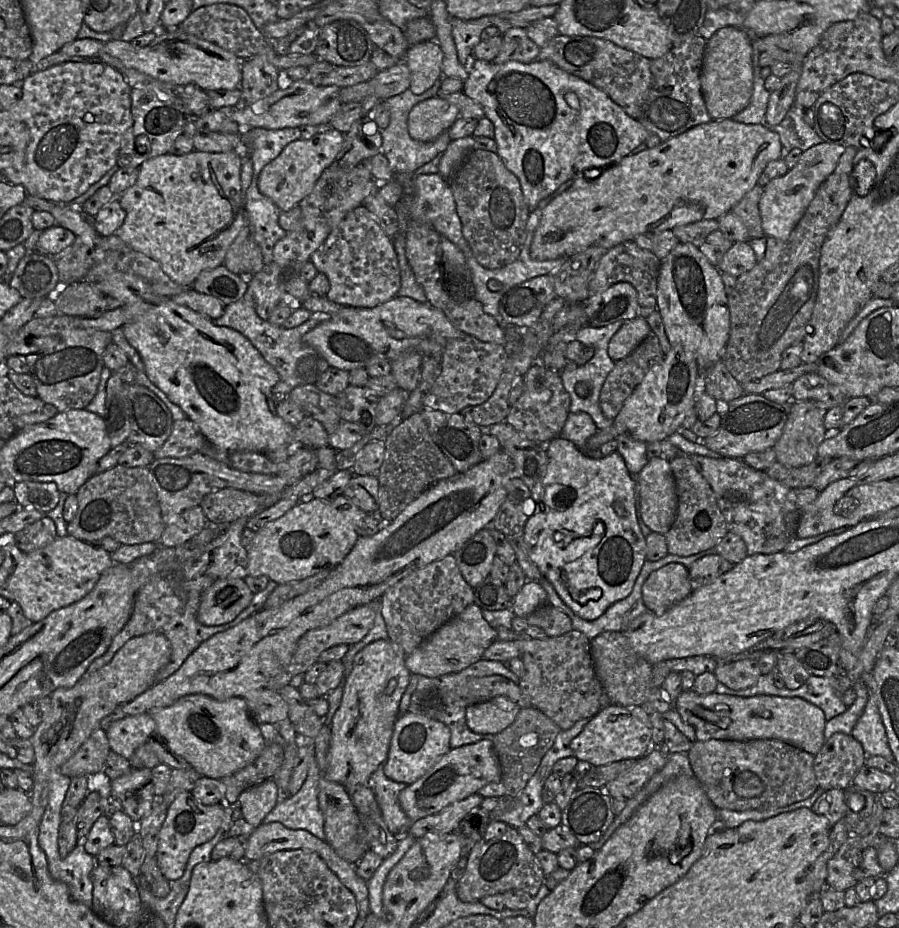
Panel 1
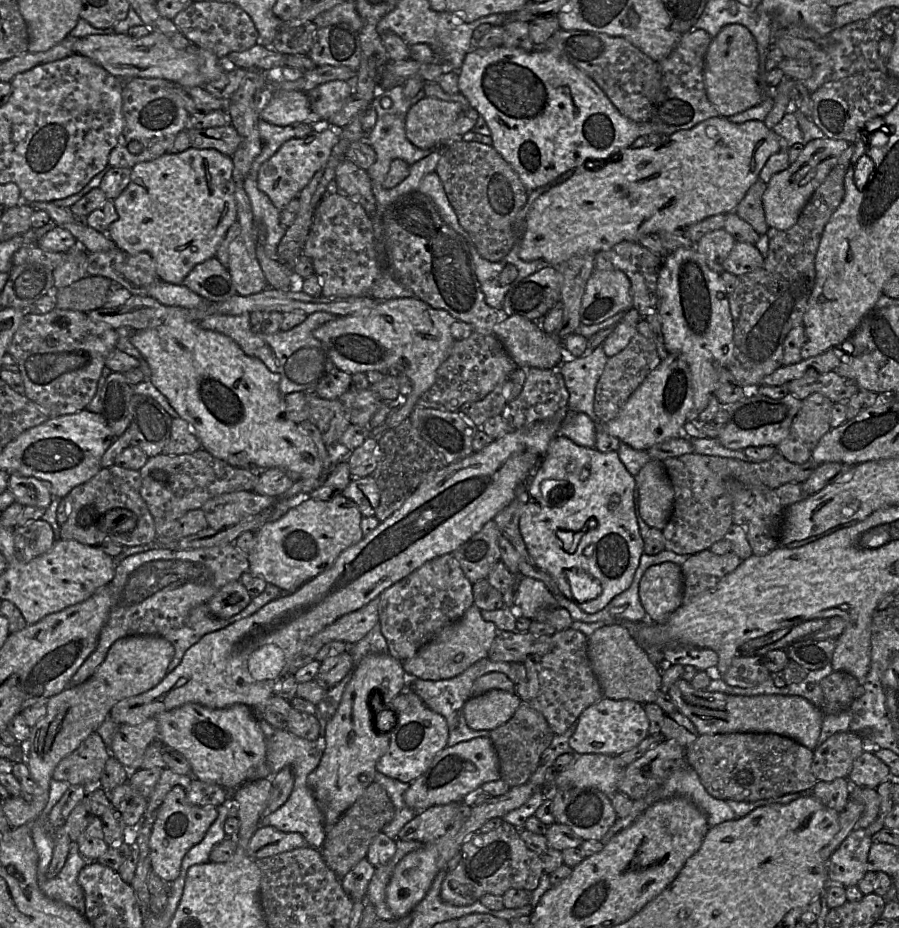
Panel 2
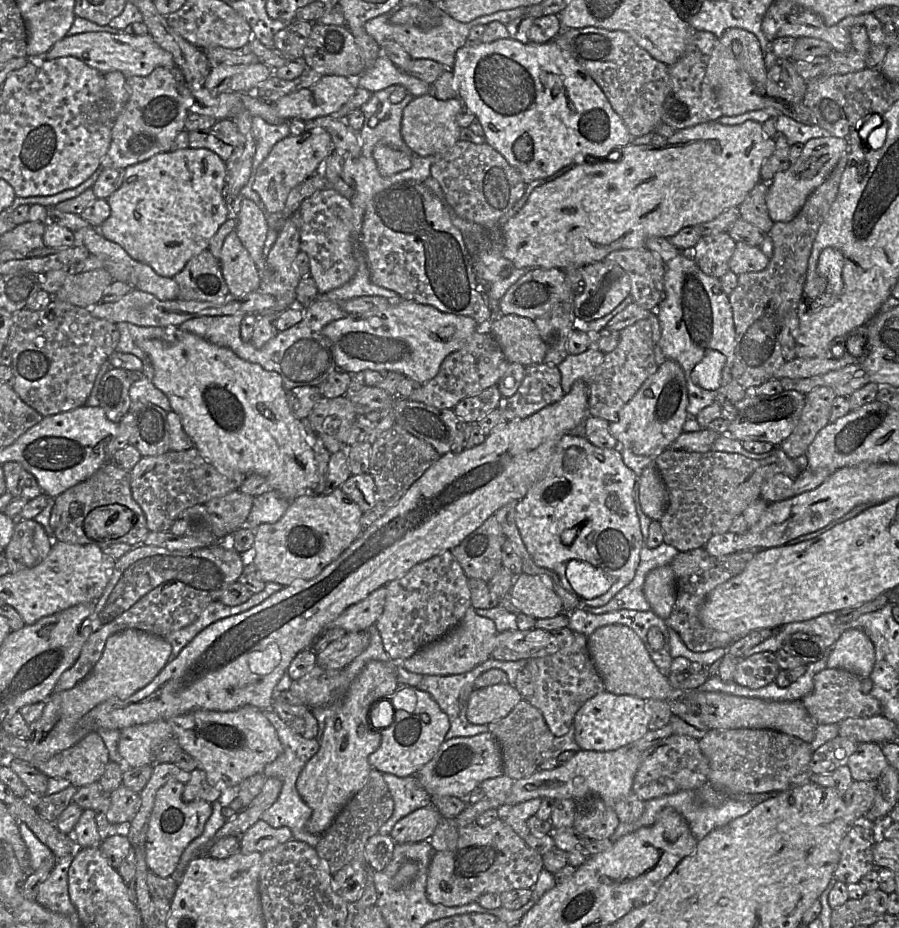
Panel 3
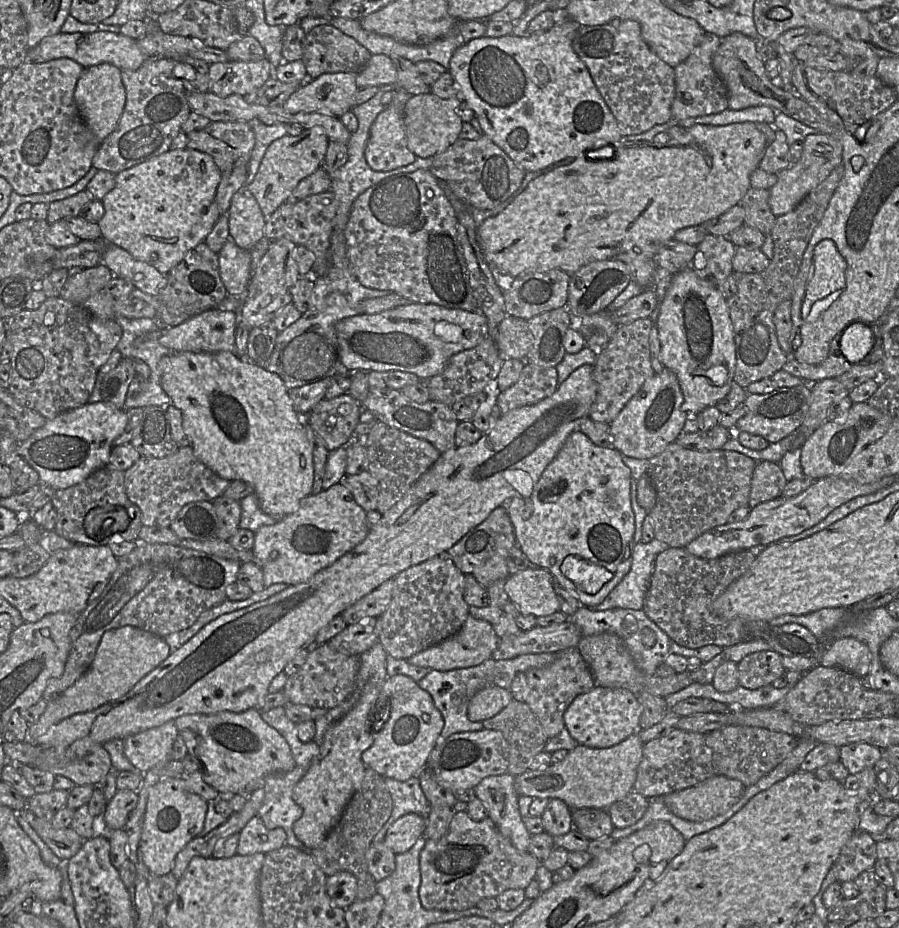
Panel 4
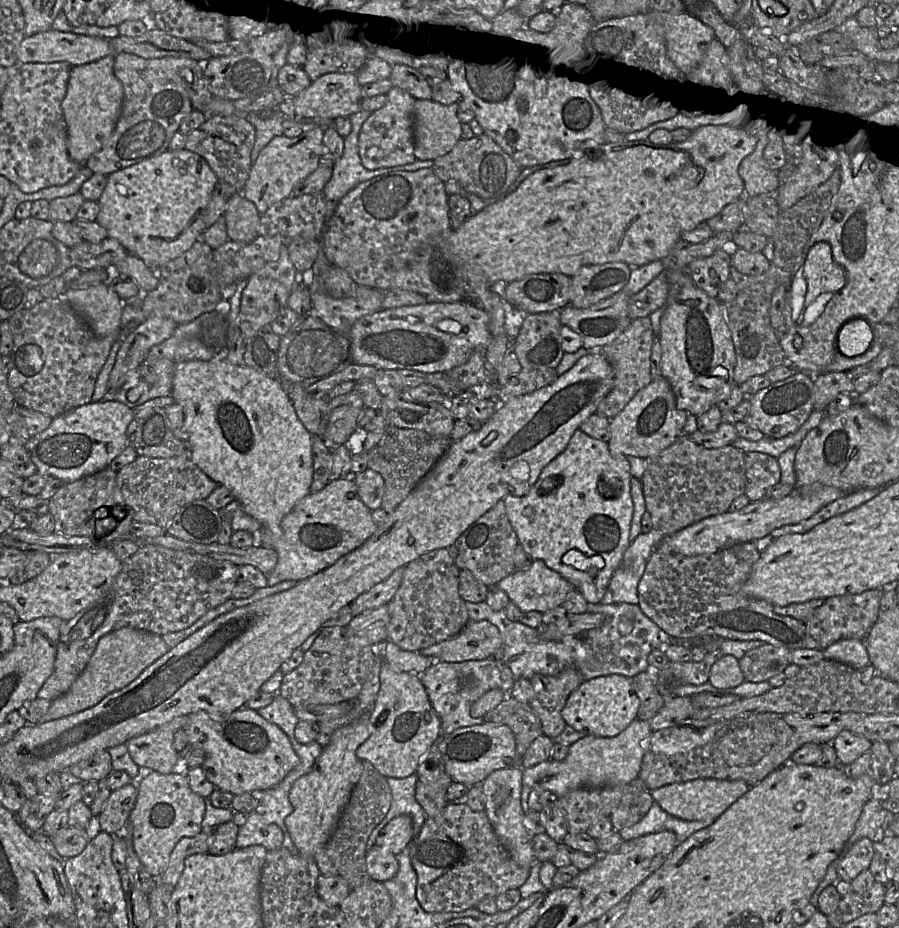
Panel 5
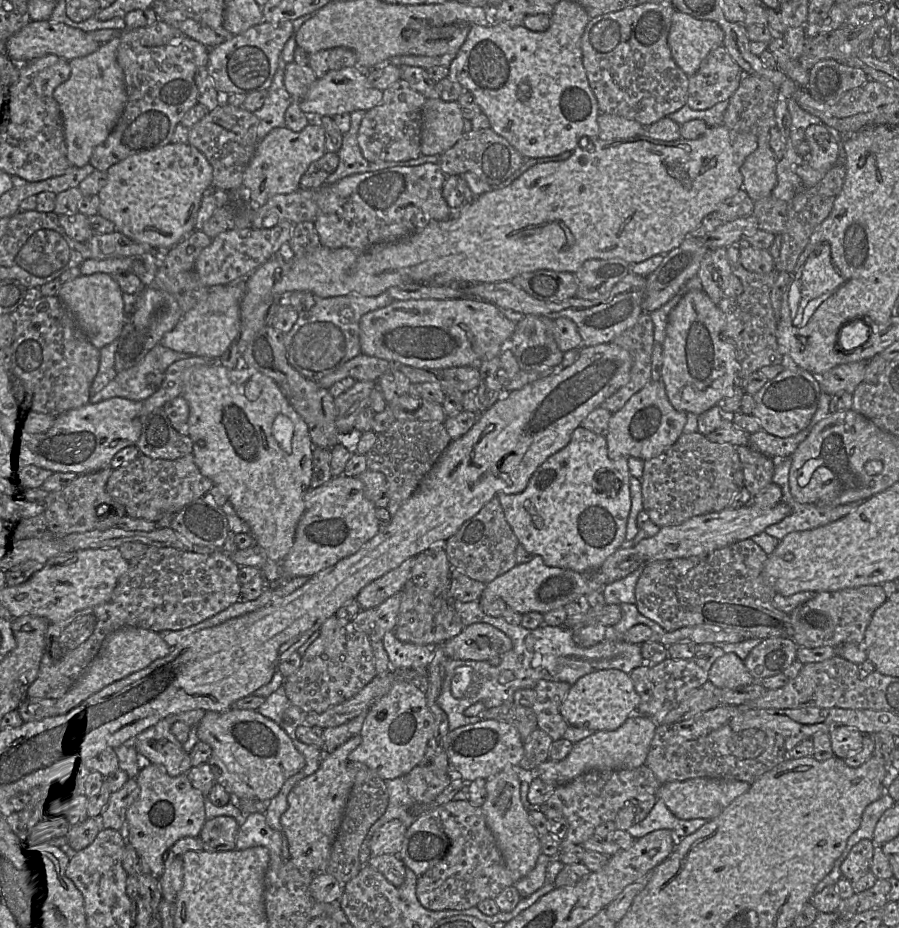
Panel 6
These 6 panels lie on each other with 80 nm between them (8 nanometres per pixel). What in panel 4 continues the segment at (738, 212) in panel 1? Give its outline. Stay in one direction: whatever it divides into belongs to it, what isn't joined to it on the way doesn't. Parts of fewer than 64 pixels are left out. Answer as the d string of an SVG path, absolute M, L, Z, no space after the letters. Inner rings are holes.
M750 187L739 203L745 210L745 225L765 235L771 233L777 218L769 206L769 194L767 189Z

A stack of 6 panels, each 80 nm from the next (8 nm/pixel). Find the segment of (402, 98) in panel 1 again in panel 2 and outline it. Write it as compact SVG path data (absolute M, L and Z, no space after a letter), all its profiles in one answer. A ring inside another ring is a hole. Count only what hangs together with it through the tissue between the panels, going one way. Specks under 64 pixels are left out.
M395 85L387 90L379 90L370 106L376 110L377 122L370 132L367 132L366 141L373 148L376 154L375 162L367 169L367 174L371 179L372 192L379 205L379 216L382 225L382 212L393 201L393 196L388 196L387 190L382 183L388 174L391 162L394 159L404 160L408 165L413 165L417 161L431 154L434 149L420 149L414 146L406 137L405 119L408 110L419 100L426 97L423 90L420 90L413 98L407 98L403 94L403 85Z

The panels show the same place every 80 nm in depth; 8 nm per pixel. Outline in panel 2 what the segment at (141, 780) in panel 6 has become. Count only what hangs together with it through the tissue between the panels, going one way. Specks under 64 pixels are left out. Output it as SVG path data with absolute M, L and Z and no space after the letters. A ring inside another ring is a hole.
M174 786L166 795L153 824L149 841L152 871L169 883L175 881L180 875L184 856L203 840L217 817L217 807L191 804L187 800L186 789Z

